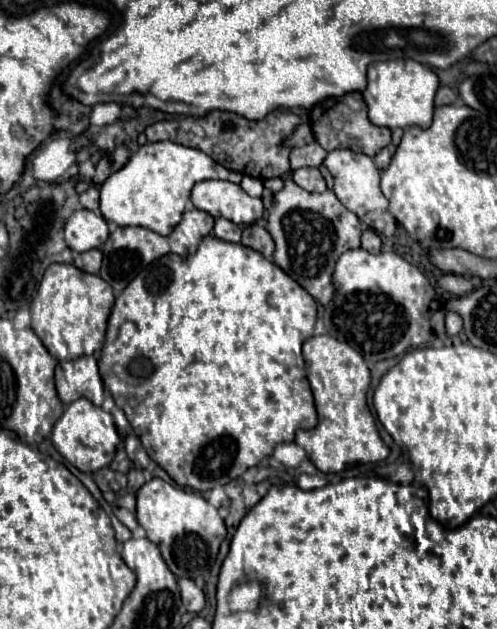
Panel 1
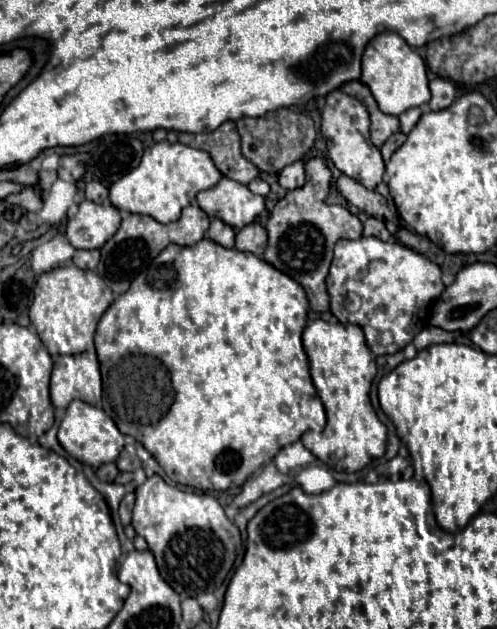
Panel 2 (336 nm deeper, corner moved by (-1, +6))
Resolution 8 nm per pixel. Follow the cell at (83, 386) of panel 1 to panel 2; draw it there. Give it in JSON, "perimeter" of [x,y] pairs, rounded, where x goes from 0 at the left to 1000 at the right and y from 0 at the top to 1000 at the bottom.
{"perimeter":[[[165,560],[153,566],[117,566],[109,572],[109,588],[101,601],[101,636],[109,649],[133,649],[145,636],[169,636],[193,645],[205,633],[205,601],[193,560]]]}

